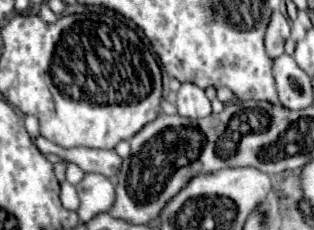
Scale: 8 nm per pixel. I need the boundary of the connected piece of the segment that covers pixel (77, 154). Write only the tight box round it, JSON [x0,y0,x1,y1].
[32,136,122,178]

